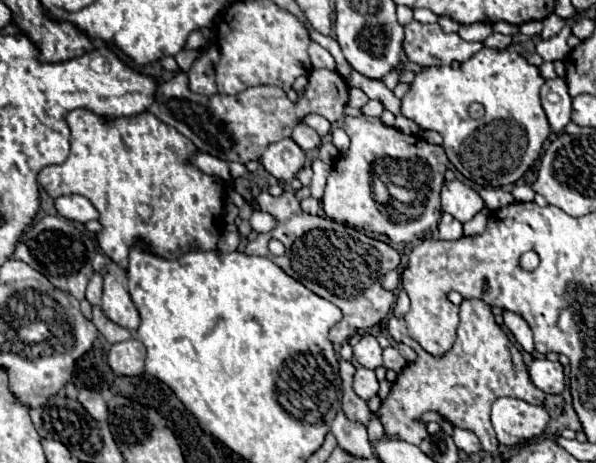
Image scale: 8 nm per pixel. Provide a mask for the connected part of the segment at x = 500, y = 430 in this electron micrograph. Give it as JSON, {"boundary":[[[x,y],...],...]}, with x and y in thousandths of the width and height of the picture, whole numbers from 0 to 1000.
{"boundary":[[[836,860],[826,873],[826,920],[836,955],[846,963],[866,963],[906,942],[919,907],[923,898],[913,877],[889,877],[869,860]]]}

